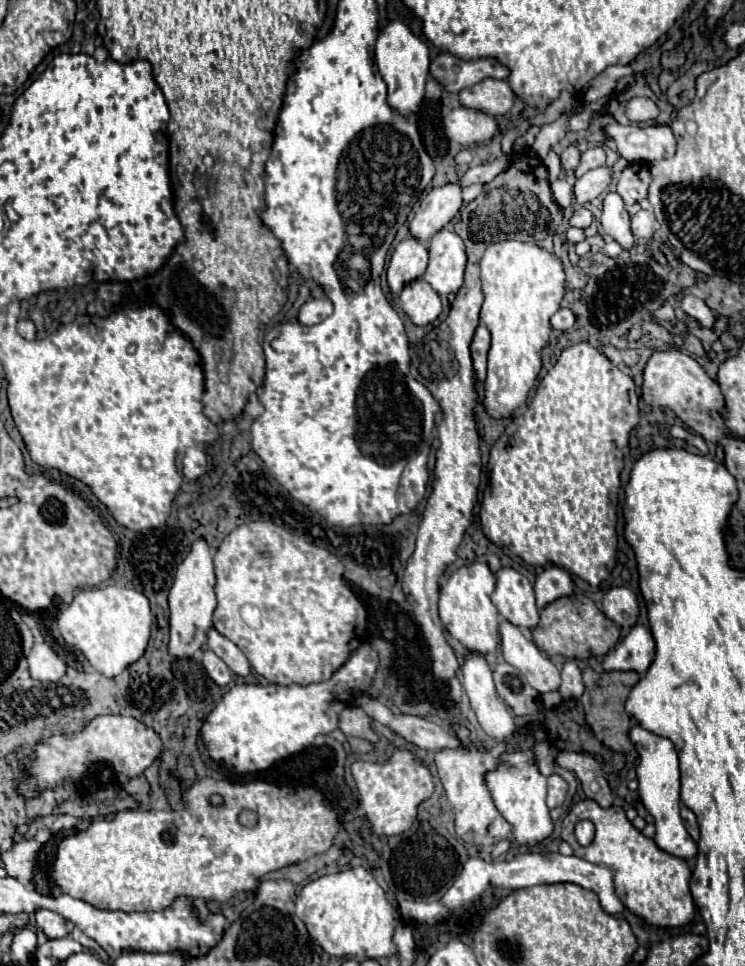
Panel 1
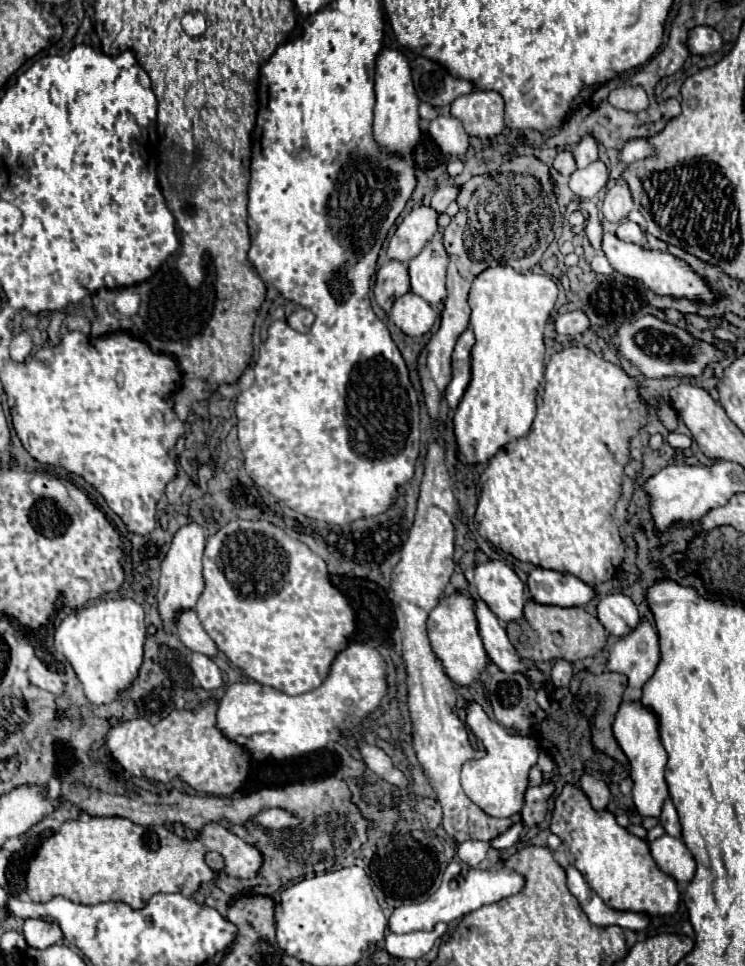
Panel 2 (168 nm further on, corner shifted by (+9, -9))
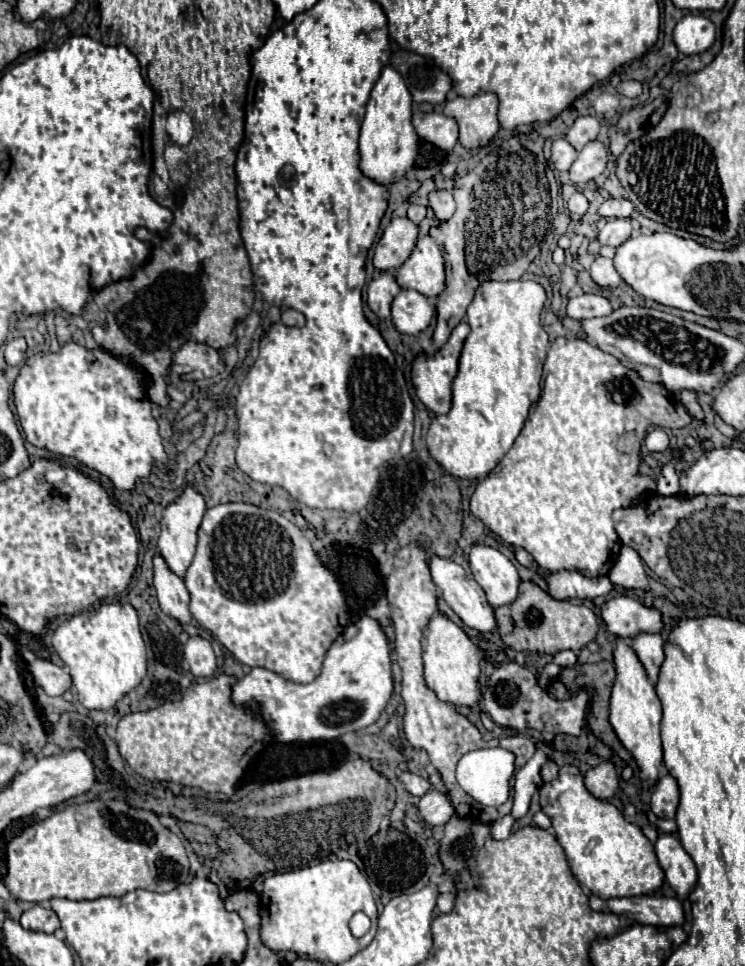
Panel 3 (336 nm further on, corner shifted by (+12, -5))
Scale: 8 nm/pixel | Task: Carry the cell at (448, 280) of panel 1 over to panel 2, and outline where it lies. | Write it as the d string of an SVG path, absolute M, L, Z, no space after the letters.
M440 229L431 242L409 262L411 292L419 294L429 304L439 304L447 296L445 268L447 252L443 248L443 231Z

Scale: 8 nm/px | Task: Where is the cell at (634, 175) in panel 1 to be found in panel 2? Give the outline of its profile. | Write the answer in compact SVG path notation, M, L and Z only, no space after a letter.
M617 182L613 188L607 190L603 200L603 216L607 222L621 222L633 210L633 198L629 186L625 182Z

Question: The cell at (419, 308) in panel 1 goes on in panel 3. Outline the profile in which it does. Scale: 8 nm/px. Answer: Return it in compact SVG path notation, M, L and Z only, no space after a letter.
M402 290L392 302L392 322L402 334L420 334L434 314L434 306L416 290Z

